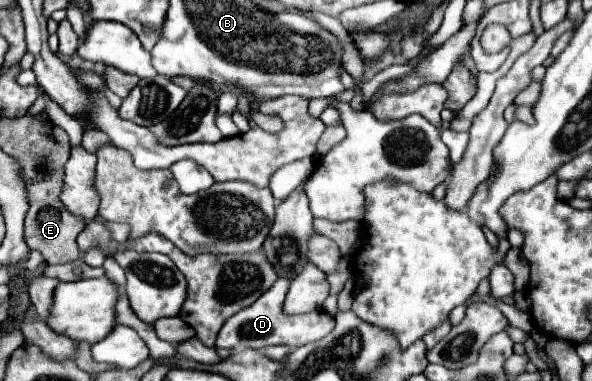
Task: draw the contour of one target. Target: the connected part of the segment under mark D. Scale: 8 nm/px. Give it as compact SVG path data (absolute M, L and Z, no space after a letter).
M278 278L274 282L274 286L270 290L266 290L254 304L236 312L234 316L230 316L218 334L216 346L230 348L230 350L246 350L246 348L260 350L266 346L284 344L284 346L296 348L296 346L304 346L304 344L310 344L314 340L324 338L334 328L334 318L326 310L312 310L312 312L294 314L294 316L286 314L282 310L282 304L284 304L288 286L290 286L288 278Z

